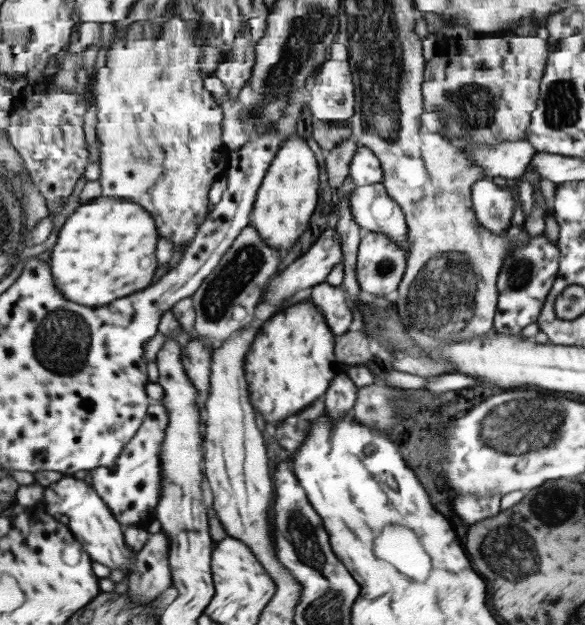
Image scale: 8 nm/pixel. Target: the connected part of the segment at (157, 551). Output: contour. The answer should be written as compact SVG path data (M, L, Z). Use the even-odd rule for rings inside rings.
M167 532L149 534L136 557L137 568L126 577L127 592L136 602L149 603L173 586L170 547Z

